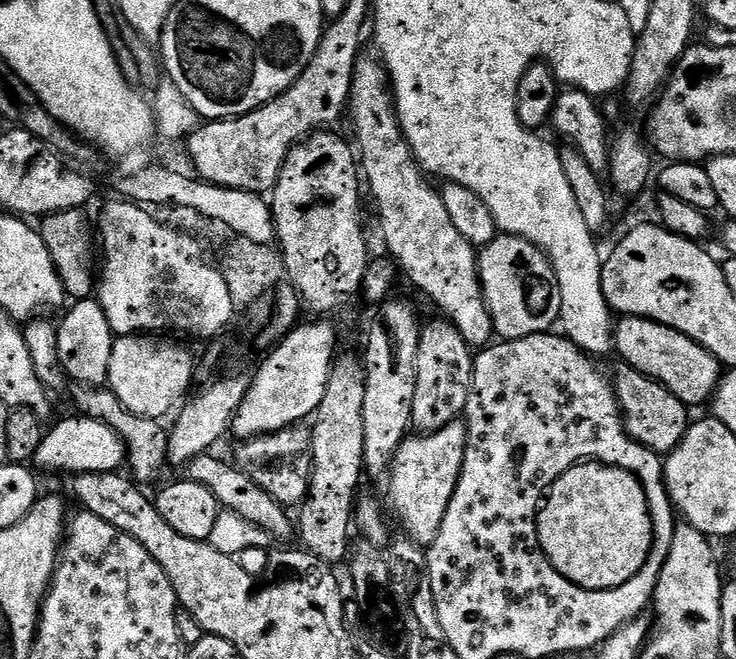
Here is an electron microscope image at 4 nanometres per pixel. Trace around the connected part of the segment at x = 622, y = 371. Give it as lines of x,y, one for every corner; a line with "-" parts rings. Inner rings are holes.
620,366
617,370
614,387
616,400
620,404
620,415
630,439
657,454
667,454
678,447
687,434
690,423
690,408
682,402
682,398
666,390
666,386
658,381
651,380
649,376
643,376
641,372
635,372
627,366

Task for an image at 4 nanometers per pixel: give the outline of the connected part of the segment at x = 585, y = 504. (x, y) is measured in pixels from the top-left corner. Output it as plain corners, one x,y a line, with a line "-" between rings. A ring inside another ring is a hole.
581,462
562,474
548,489
536,516
540,548
546,558
570,582
586,590
610,590
630,582
652,549
652,523
646,490
634,474
615,468
611,462

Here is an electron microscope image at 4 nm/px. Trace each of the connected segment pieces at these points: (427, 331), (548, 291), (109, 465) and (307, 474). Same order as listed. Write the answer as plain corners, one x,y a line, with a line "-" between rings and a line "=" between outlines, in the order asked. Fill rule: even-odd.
437,318
433,324
425,323
421,327
412,411
412,428
417,433
437,432
442,430
442,426
455,424
463,417
470,394
473,359
473,349
447,320
=
497,235
478,256
480,286
492,319
493,333
500,340
517,340
552,332
560,318
560,287
548,255
520,236
=
72,414
69,420
60,420
49,427
42,438
42,446
38,446
38,454
34,461
37,469
45,468
48,472
120,472
126,464
124,444
102,422
92,420
89,416
=
293,426
269,436
257,436
239,445
234,463
241,468
270,498
285,506
303,504
308,487
312,484
312,433
307,427
-
293,504
293,505
292,505

